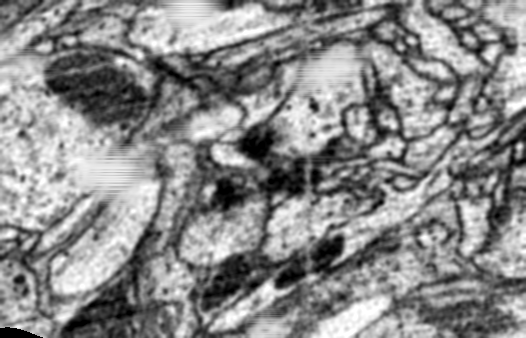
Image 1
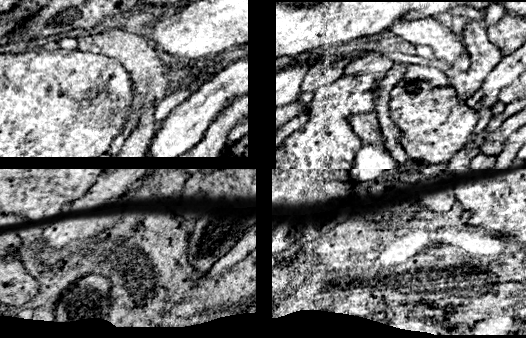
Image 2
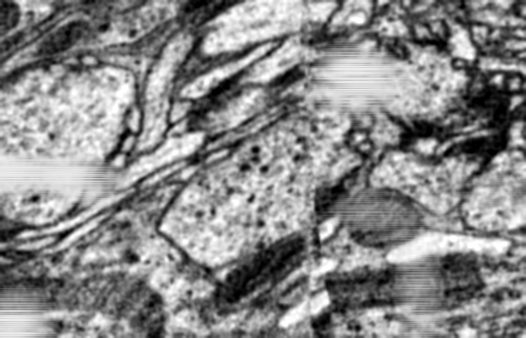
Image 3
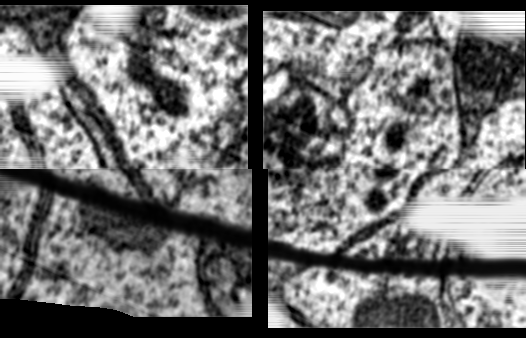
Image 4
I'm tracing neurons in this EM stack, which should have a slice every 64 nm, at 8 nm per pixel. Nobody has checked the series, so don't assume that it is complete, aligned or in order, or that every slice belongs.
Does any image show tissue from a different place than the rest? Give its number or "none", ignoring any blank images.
4

